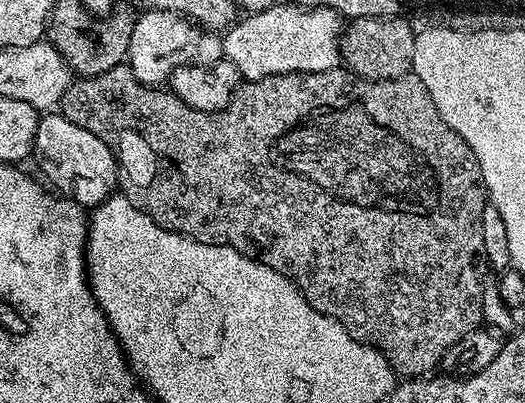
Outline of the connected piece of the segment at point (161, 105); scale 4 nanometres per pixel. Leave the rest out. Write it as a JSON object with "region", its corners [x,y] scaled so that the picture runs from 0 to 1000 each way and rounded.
{"region":[[[232,156],[210,169],[206,179],[190,181],[189,189],[173,194],[149,194],[135,201],[133,216],[126,223],[126,238],[114,256],[114,280],[128,298],[143,303],[145,310],[160,313],[175,337],[183,337],[192,352],[198,350],[198,333],[206,333],[210,323],[217,328],[217,347],[225,342],[225,333],[259,333],[263,342],[278,342],[309,387],[305,402],[305,422],[301,437],[309,437],[312,422],[312,442],[320,442],[320,452],[305,452],[301,447],[301,496],[282,496],[274,511],[282,516],[286,543],[297,556],[305,556],[314,571],[326,571],[337,581],[352,581],[356,591],[371,591],[375,600],[394,600],[396,605],[411,605],[413,610],[440,610],[450,615],[459,630],[478,640],[490,640],[501,650],[510,665],[518,665],[526,675],[539,680],[549,695],[556,695],[564,705],[564,715],[587,744],[587,754],[594,754],[594,764],[611,779],[623,779],[627,789],[636,789],[653,809],[667,831],[682,849],[691,849],[695,859],[707,859],[710,868],[720,868],[731,893],[739,893],[739,903],[750,918],[752,931],[764,933],[768,940],[779,943],[785,938],[800,938],[821,926],[825,908],[832,911],[842,893],[842,878],[853,864],[861,864],[861,854],[869,854],[869,844],[884,844],[884,834],[891,834],[891,824],[912,816],[920,806],[916,737],[922,730],[922,715],[930,705],[930,658],[922,620],[920,578],[916,573],[916,538],[922,521],[930,511],[930,484],[926,479],[926,459],[918,452],[918,429],[914,427],[914,407],[907,397],[907,387],[899,377],[899,367],[891,367],[891,357],[869,328],[861,328],[861,318],[853,318],[853,308],[846,308],[846,288],[838,288],[838,278],[830,278],[830,258],[823,258],[823,238],[815,238],[815,218],[808,218],[808,208],[792,191],[787,179],[771,184],[768,194],[754,199],[724,199],[722,203],[703,203],[699,194],[686,194],[678,184],[669,184],[657,169],[638,169],[619,174],[617,179],[587,179],[585,184],[520,184],[509,194],[488,194],[469,199],[453,216],[453,226],[442,238],[442,248],[423,273],[411,278],[381,278],[366,270],[362,261],[350,258],[341,241],[335,241],[331,228],[307,216],[291,216],[272,208],[259,199],[257,184],[251,179],[244,159]]]}

